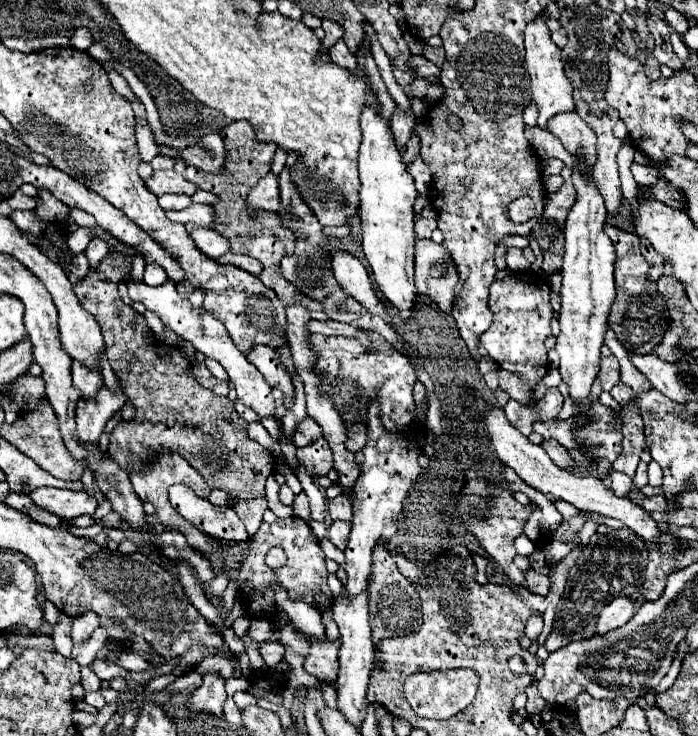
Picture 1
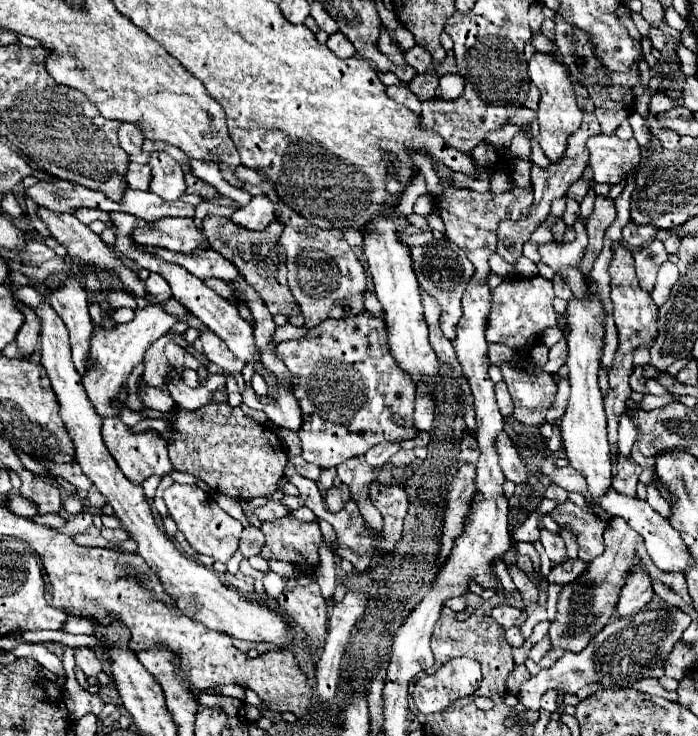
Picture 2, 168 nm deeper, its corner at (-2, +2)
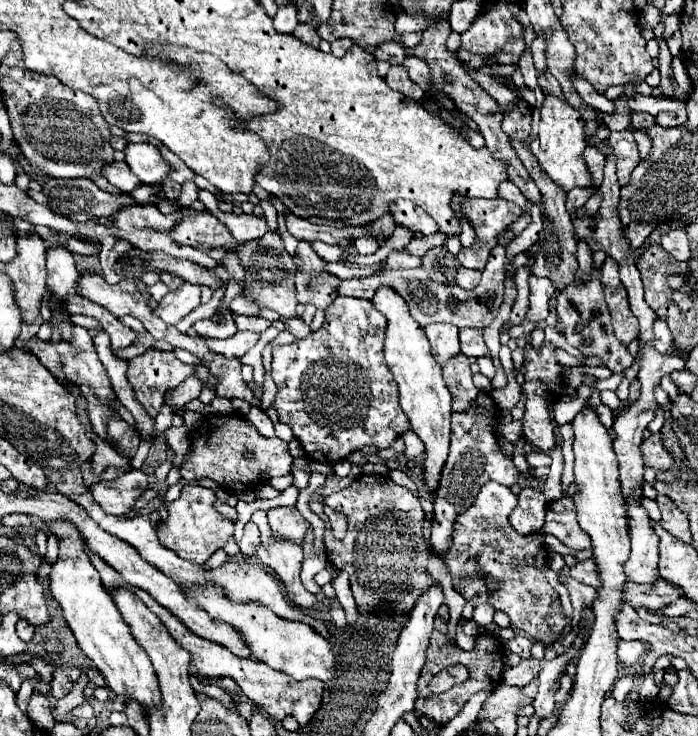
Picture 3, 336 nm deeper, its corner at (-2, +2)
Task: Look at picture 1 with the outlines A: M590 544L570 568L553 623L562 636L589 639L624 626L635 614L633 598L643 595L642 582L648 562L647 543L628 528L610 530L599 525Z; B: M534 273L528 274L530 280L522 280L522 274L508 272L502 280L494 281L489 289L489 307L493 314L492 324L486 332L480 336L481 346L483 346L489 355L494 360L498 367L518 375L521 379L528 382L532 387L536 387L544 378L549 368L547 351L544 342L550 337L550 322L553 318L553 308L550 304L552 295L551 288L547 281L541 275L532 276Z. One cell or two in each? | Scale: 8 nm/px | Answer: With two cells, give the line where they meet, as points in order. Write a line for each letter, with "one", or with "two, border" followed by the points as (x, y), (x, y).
A: two, border (632, 598), (627, 595), (614, 597), (602, 609), (596, 621), (597, 634)
B: one

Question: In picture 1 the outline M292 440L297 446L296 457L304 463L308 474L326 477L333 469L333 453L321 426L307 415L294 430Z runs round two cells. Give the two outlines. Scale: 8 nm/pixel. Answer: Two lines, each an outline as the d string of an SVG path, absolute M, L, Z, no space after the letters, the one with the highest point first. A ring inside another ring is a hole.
M307 415L294 430L292 440L297 447L304 447L313 444L318 437L323 437L323 430L310 415Z
M318 437L313 444L297 447L296 457L304 463L312 477L326 477L333 469L333 453L326 437Z

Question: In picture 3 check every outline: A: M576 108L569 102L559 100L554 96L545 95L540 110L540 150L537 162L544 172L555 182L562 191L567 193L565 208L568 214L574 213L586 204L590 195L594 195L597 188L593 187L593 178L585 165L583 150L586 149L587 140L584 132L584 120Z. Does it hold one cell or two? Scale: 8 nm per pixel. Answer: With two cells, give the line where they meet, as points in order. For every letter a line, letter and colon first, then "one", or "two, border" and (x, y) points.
A: two, border (566, 192), (574, 187), (581, 187), (588, 188), (592, 194)

